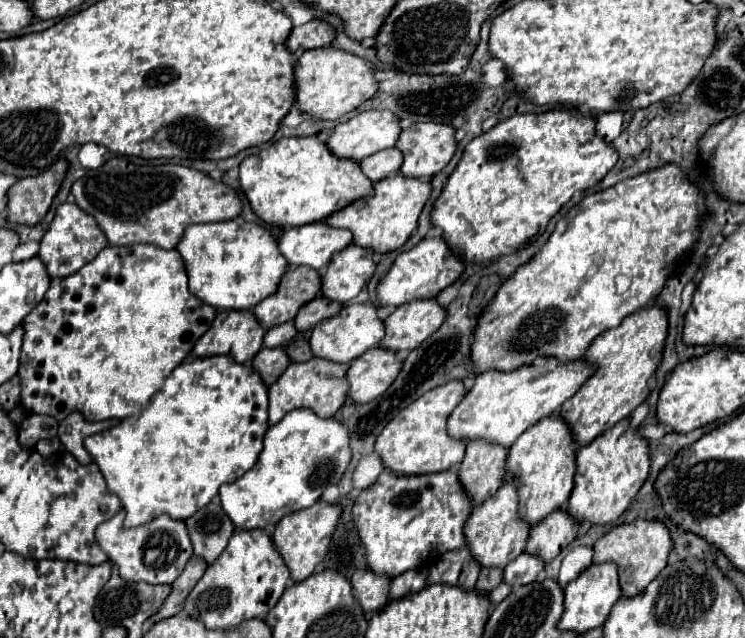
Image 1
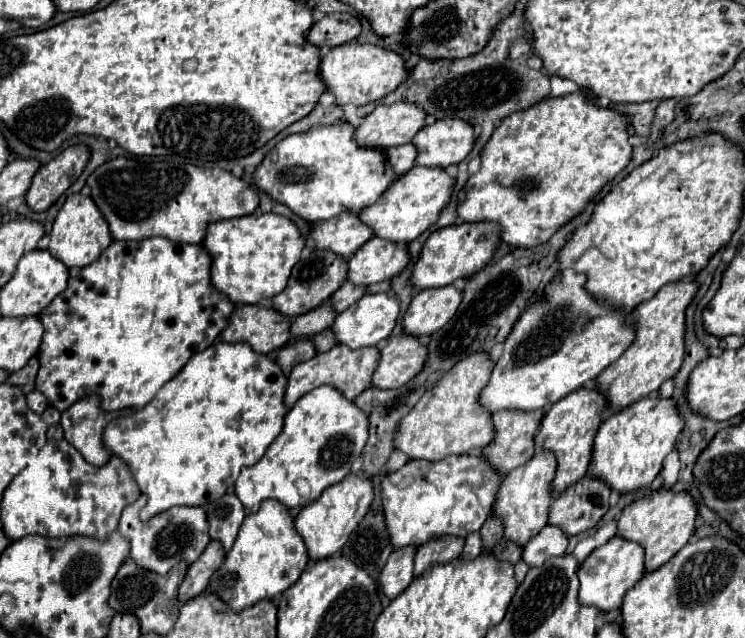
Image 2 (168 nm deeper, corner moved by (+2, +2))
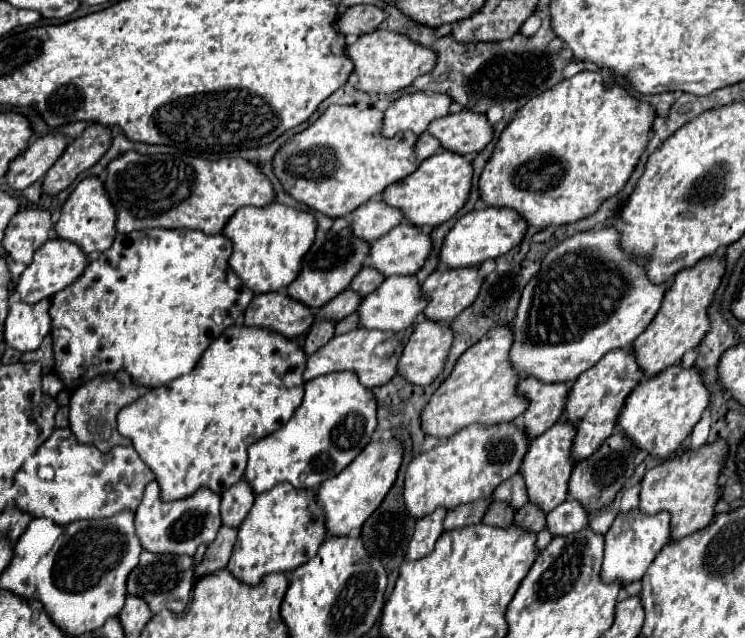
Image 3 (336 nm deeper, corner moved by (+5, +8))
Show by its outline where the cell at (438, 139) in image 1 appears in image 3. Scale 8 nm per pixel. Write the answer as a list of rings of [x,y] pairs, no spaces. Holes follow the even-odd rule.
[[[469,109],[459,111],[459,113],[451,113],[447,117],[441,117],[441,119],[433,121],[427,131],[441,141],[443,149],[455,151],[459,155],[479,153],[493,139],[493,125],[487,121],[487,115],[485,113],[475,113],[475,111],[469,111]]]

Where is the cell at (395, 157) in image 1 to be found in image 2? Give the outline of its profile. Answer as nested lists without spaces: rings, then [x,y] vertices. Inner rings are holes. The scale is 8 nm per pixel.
[[[410,143],[400,145],[400,147],[392,147],[392,149],[384,149],[384,153],[386,153],[386,163],[394,169],[396,175],[402,175],[414,167],[416,149]]]

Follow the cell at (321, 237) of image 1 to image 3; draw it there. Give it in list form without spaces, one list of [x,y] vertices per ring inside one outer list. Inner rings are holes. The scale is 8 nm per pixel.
[[[371,199],[369,203],[353,211],[353,223],[349,227],[353,229],[355,237],[361,237],[371,243],[381,235],[387,235],[403,219],[405,215],[397,207],[391,207],[381,199]]]

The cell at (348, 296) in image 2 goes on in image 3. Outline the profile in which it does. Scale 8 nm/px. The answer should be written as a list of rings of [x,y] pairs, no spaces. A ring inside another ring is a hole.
[[[365,267],[351,283],[351,289],[355,289],[361,295],[369,295],[371,291],[375,291],[381,283],[385,281],[385,275],[381,275],[381,271],[373,271],[373,267]]]

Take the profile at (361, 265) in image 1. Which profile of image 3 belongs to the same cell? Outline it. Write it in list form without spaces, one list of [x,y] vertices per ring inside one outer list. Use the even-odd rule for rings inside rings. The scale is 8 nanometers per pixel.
[[[401,223],[385,237],[371,243],[371,267],[383,275],[417,275],[433,251],[431,231]]]

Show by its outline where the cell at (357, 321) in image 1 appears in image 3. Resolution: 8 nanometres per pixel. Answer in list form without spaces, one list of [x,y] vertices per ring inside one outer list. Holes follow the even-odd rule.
[[[391,275],[387,277],[373,293],[369,293],[361,307],[357,309],[359,317],[361,317],[361,327],[365,329],[381,329],[381,331],[405,331],[407,327],[411,327],[417,319],[419,313],[423,313],[423,309],[427,307],[429,297],[423,293],[419,281],[415,275]]]

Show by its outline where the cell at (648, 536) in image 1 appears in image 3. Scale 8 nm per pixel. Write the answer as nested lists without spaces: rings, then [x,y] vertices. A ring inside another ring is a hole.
[[[725,439],[701,445],[697,451],[683,451],[663,459],[657,467],[649,469],[643,487],[639,509],[653,515],[659,511],[671,513],[671,539],[687,537],[703,527],[707,527],[715,515],[715,505],[719,501],[719,475],[725,467],[729,455],[729,445]]]

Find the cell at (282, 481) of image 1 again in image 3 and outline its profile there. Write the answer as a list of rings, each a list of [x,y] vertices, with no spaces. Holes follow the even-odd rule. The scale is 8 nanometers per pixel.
[[[333,371],[305,383],[303,403],[293,417],[271,435],[249,447],[245,479],[255,493],[289,481],[297,489],[315,489],[325,479],[339,475],[371,441],[377,427],[377,401],[369,387],[361,387],[351,371]]]

